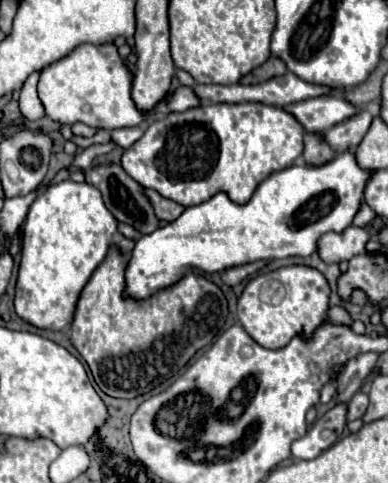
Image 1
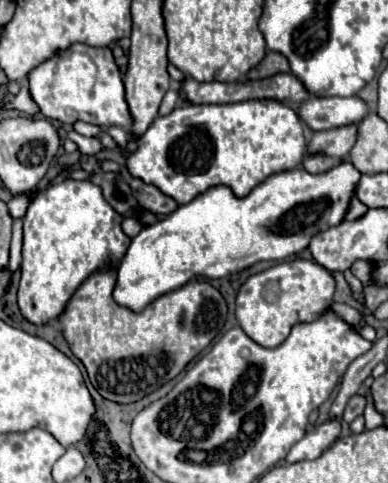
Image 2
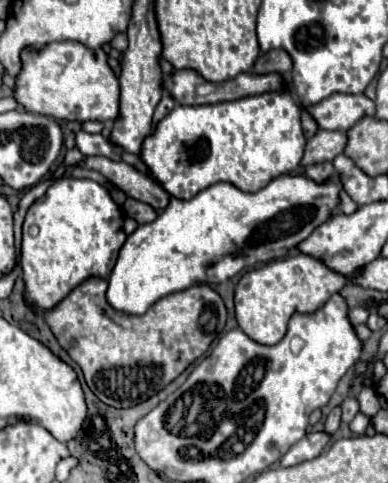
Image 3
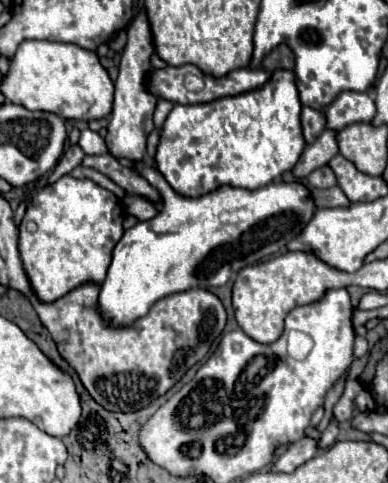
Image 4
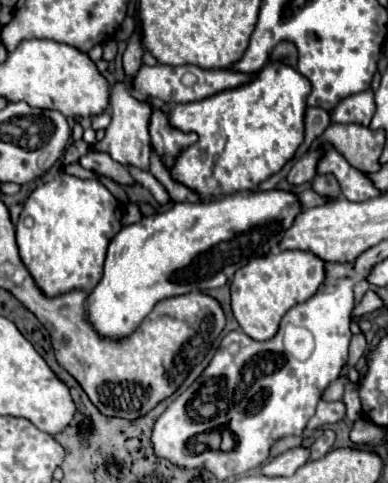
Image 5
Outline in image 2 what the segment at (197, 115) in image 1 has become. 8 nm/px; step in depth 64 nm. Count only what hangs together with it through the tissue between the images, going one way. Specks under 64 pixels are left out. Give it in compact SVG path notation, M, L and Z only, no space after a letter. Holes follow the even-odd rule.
M278 100L186 104L152 122L136 150L128 154L126 168L134 178L156 186L178 204L188 204L216 184L228 186L234 196L248 196L272 172L294 168L304 148L304 124L288 104Z

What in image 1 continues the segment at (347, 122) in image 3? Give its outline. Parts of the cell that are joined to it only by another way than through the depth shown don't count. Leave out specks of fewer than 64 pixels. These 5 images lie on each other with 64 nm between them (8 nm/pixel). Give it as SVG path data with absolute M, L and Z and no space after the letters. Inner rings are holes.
M318 96L304 102L284 106L288 114L292 114L308 132L322 132L330 126L346 120L356 112L356 106L336 96Z

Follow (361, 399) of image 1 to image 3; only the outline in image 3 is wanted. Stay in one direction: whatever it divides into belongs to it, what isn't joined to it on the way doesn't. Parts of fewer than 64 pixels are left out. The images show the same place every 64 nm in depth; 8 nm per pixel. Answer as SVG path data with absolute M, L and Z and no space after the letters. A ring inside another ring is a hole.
M348 396L344 402L342 402L342 422L352 422L352 418L360 412L360 404L356 398Z

